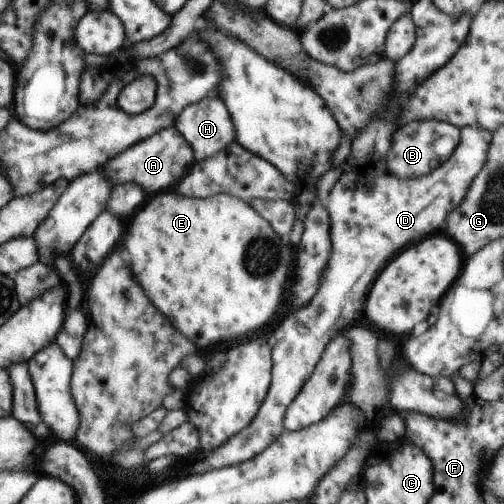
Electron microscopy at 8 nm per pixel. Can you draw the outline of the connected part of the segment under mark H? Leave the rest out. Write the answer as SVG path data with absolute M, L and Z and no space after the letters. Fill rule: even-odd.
M211 98L184 108L176 118L178 132L194 150L196 160L206 160L234 142L234 126L222 100Z

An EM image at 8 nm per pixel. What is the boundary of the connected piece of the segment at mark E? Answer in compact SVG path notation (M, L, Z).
M164 192L146 202L132 218L126 232L130 268L152 304L166 314L174 328L186 334L196 346L244 340L270 322L278 310L292 268L292 250L280 240L269 222L236 196L220 194L212 198L188 198Z

